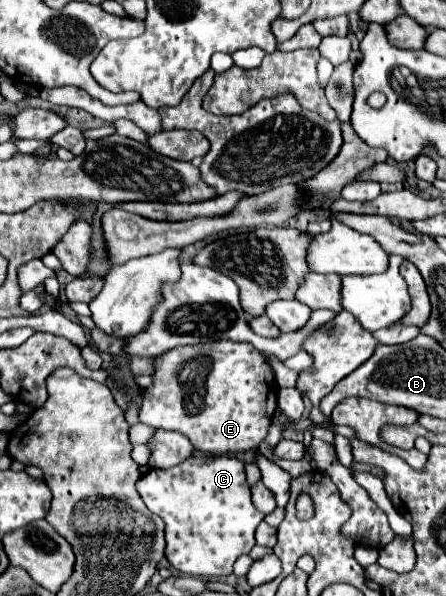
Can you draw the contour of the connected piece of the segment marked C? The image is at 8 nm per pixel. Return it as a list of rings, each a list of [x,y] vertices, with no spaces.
[[[192,456],[180,466],[168,470],[154,468],[136,484],[144,504],[158,514],[166,524],[166,558],[182,574],[218,578],[232,574],[232,564],[240,554],[248,554],[254,542],[254,530],[264,516],[250,500],[250,486],[246,482],[244,464],[234,456]]]

